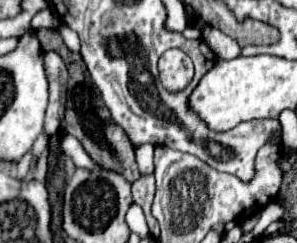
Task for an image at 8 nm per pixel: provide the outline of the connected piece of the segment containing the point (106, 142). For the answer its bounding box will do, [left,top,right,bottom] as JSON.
[35,29,141,183]

